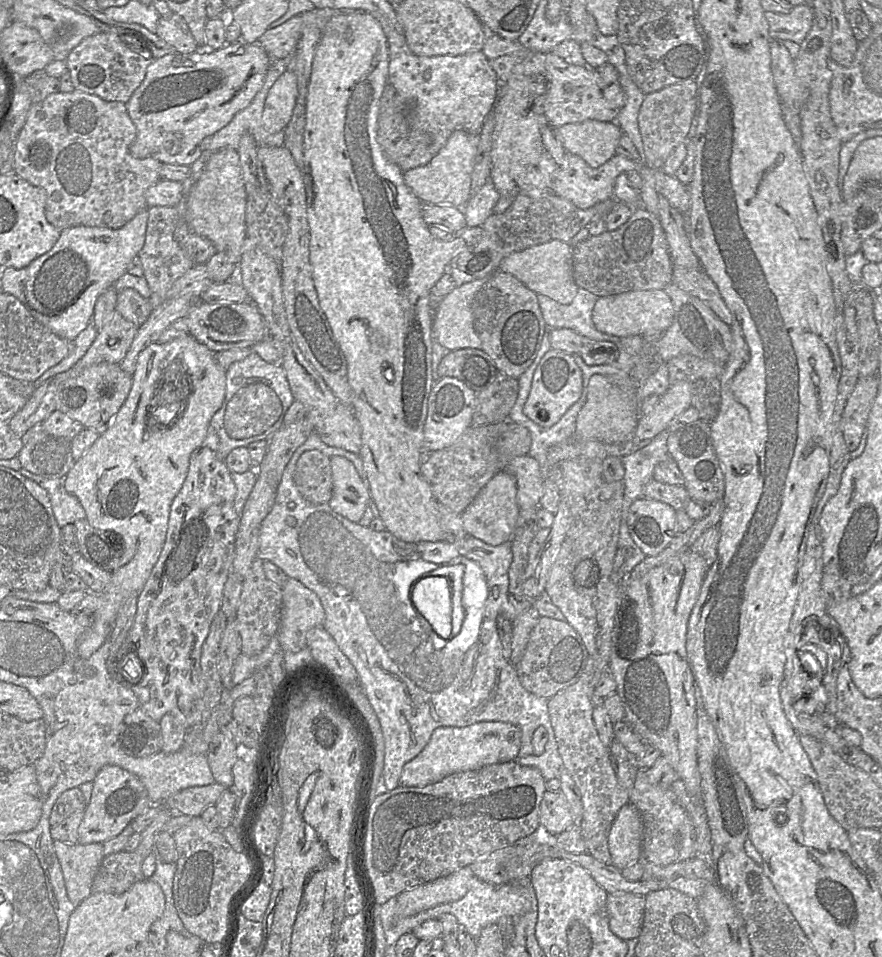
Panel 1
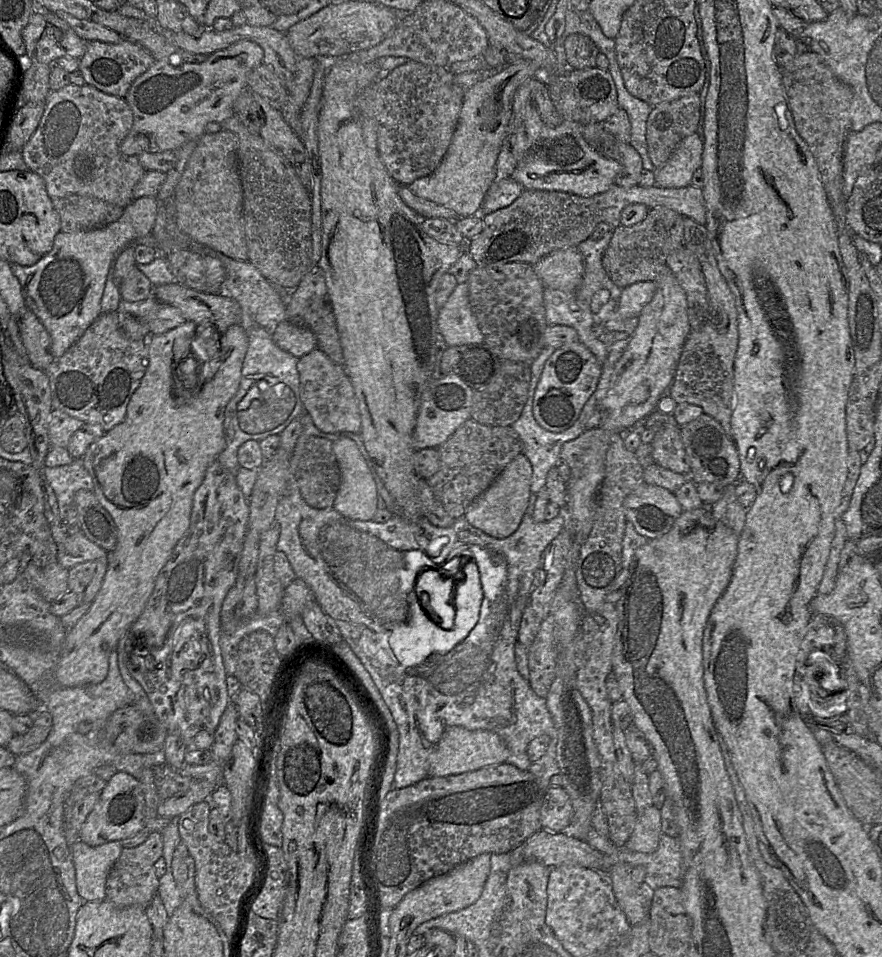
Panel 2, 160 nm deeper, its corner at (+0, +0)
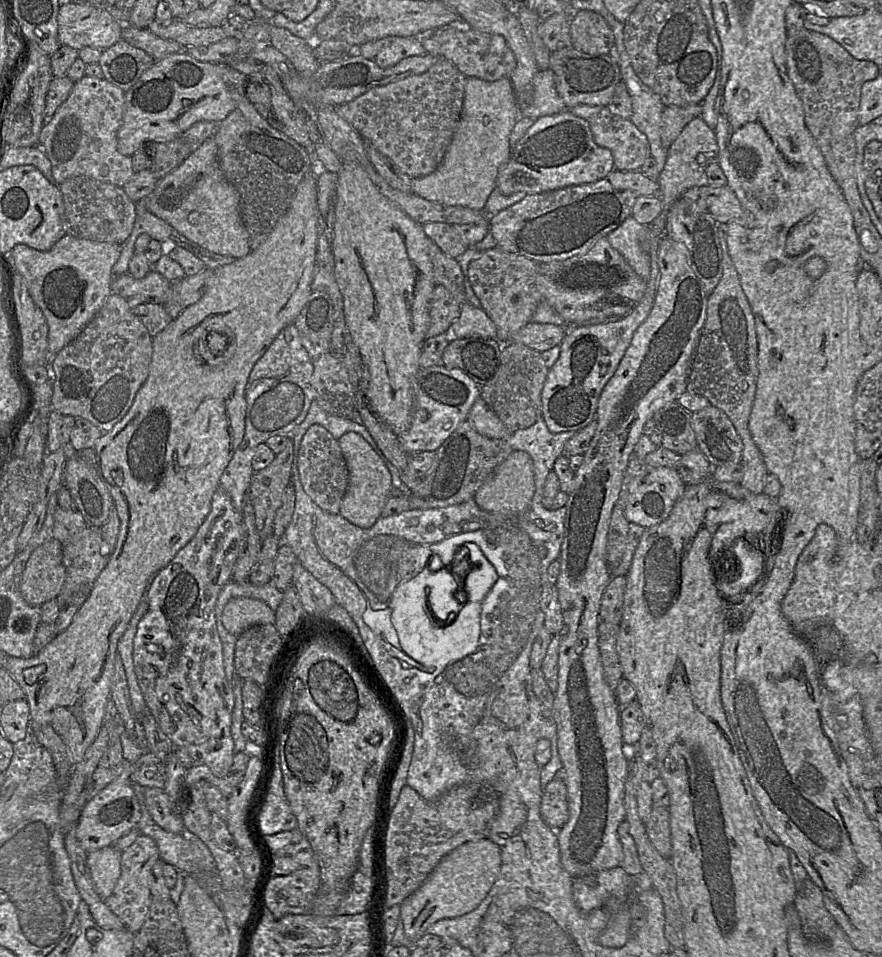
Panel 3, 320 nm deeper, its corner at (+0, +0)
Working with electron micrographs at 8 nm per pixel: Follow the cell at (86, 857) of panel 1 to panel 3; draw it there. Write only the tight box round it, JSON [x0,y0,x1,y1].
[87,845,121,899]

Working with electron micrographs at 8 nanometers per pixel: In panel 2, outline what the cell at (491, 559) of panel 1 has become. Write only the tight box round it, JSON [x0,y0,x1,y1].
[456,503,565,617]

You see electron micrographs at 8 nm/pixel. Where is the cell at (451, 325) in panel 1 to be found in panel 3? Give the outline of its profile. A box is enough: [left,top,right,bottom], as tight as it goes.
[449,302,497,339]

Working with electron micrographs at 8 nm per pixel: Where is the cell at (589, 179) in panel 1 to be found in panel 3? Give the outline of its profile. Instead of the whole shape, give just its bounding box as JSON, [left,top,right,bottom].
[496,110,616,195]

